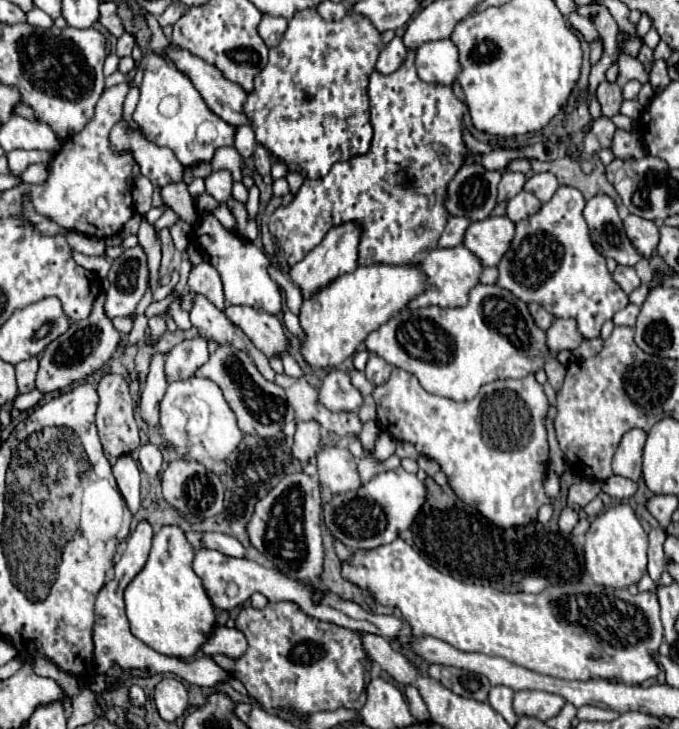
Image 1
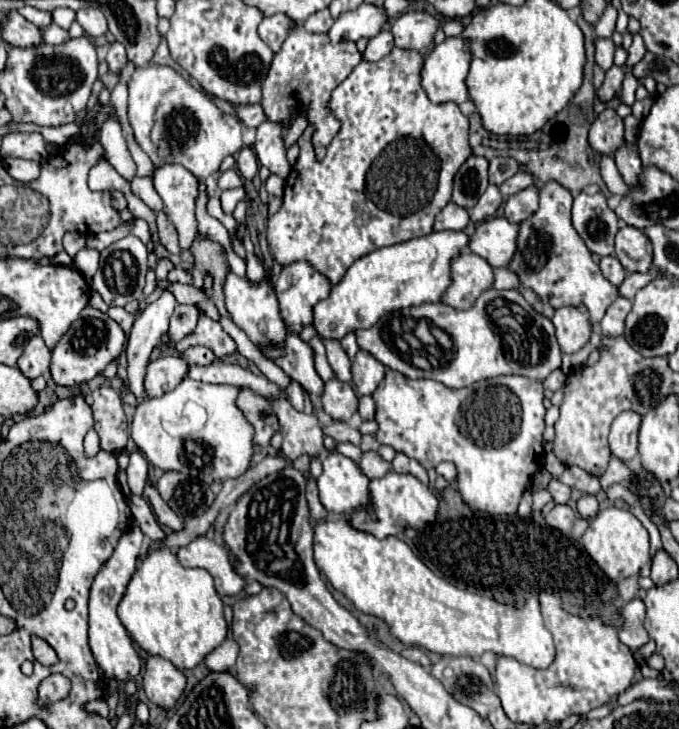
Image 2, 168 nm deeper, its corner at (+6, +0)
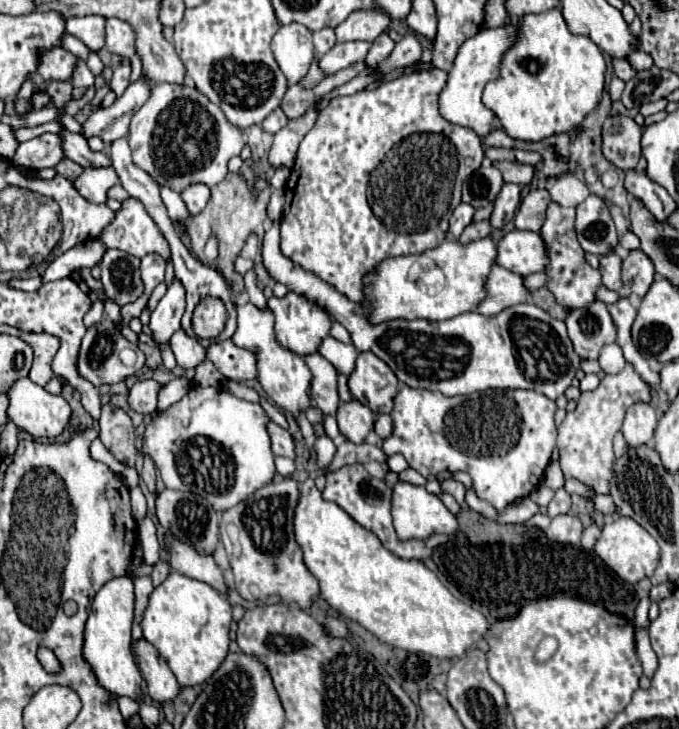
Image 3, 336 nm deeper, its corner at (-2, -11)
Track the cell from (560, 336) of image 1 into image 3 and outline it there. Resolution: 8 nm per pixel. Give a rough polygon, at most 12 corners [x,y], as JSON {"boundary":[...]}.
{"boundary":[[601,301],[571,309],[565,323],[583,359],[617,339]]}

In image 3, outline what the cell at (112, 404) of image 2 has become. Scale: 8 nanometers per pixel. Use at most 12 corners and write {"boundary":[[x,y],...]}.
{"boundary":[[101,409],[101,441],[123,465],[137,459],[135,427],[123,409]]}

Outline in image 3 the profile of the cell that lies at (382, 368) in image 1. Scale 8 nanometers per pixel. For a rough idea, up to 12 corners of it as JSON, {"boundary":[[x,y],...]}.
{"boundary":[[371,351],[359,353],[347,387],[357,401],[391,413],[397,377]]}

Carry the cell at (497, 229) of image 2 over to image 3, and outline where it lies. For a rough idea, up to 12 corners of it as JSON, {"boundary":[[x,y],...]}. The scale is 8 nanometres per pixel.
{"boundary":[[511,231],[497,241],[497,263],[523,277],[549,263],[539,233]]}

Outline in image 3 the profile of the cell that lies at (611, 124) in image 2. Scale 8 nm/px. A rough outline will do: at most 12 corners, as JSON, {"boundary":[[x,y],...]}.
{"boundary":[[631,117],[603,125],[603,155],[619,169],[641,159],[641,127]]}

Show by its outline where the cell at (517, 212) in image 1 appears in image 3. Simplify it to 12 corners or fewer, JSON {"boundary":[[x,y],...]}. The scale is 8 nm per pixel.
{"boundary":[[531,189],[515,213],[515,227],[539,231],[551,197]]}

